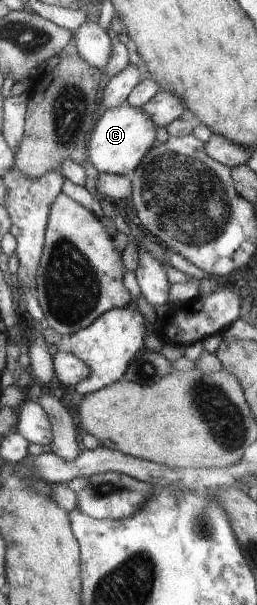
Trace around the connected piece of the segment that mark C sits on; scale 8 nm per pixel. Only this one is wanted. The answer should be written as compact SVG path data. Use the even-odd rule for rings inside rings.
M125 103L101 109L98 118L86 143L86 159L99 174L125 176L126 173L133 172L141 163L143 156L157 143L155 140L157 126L154 121L151 121L141 108L134 108Z

